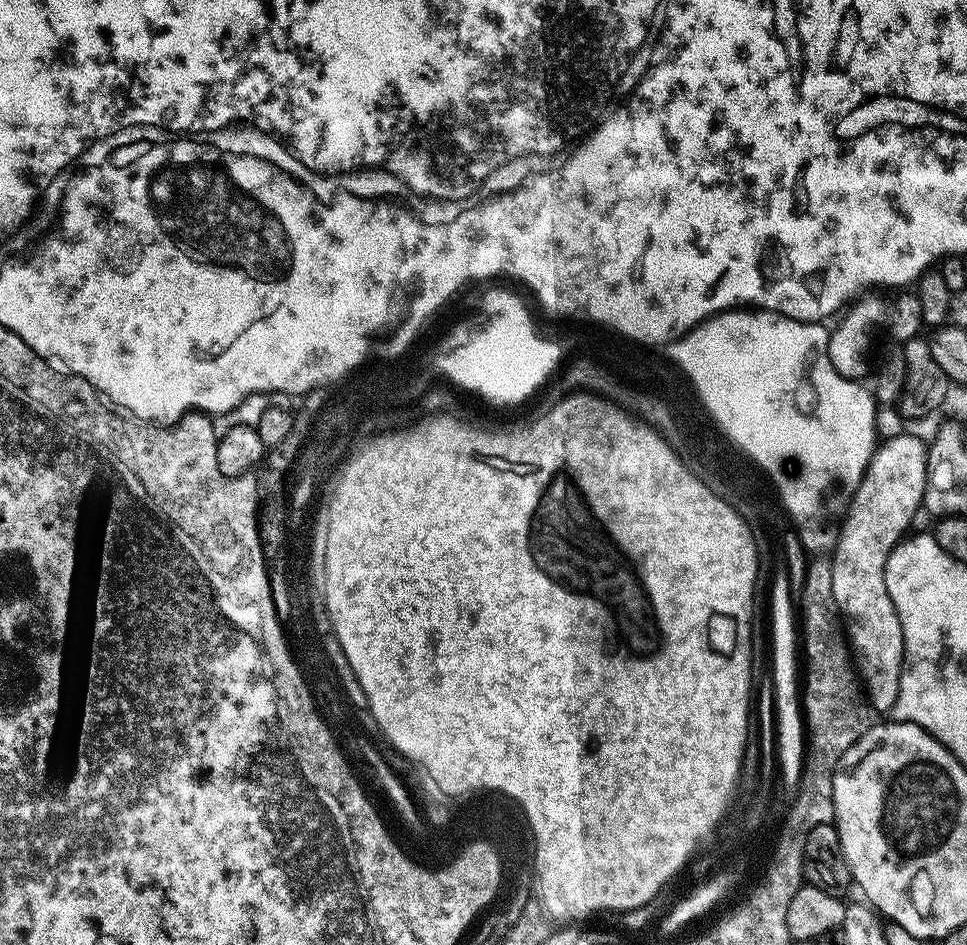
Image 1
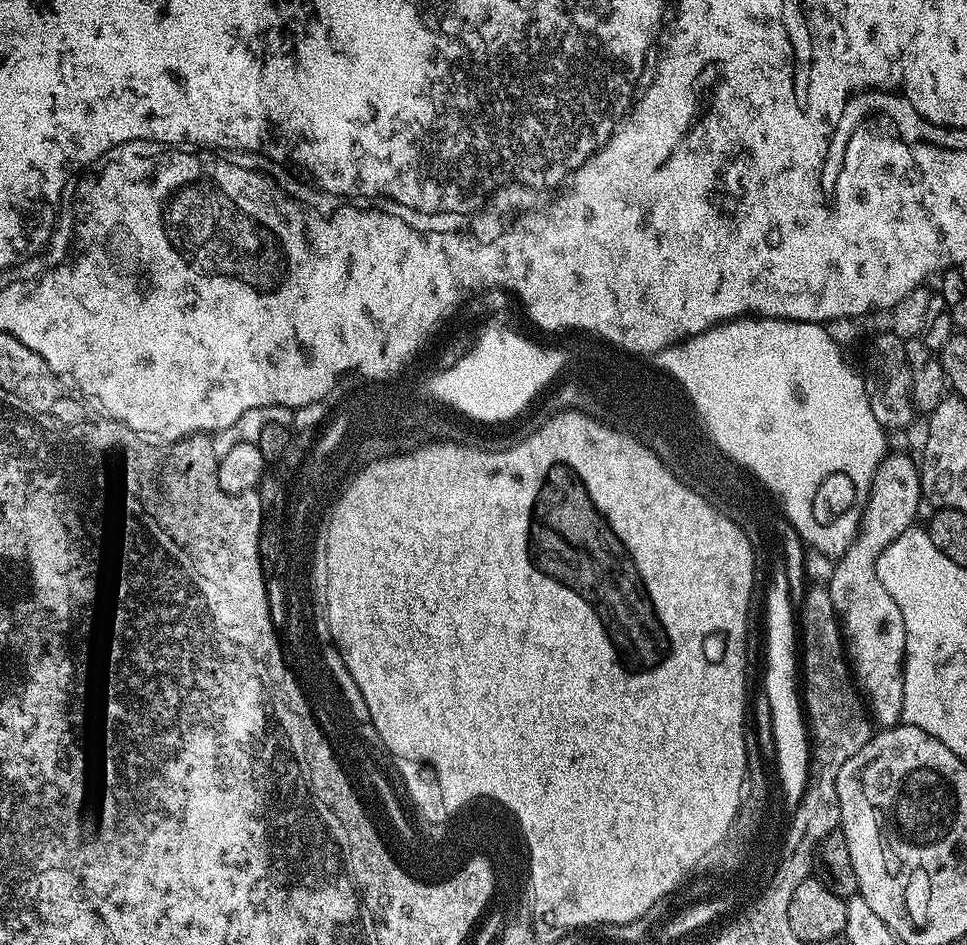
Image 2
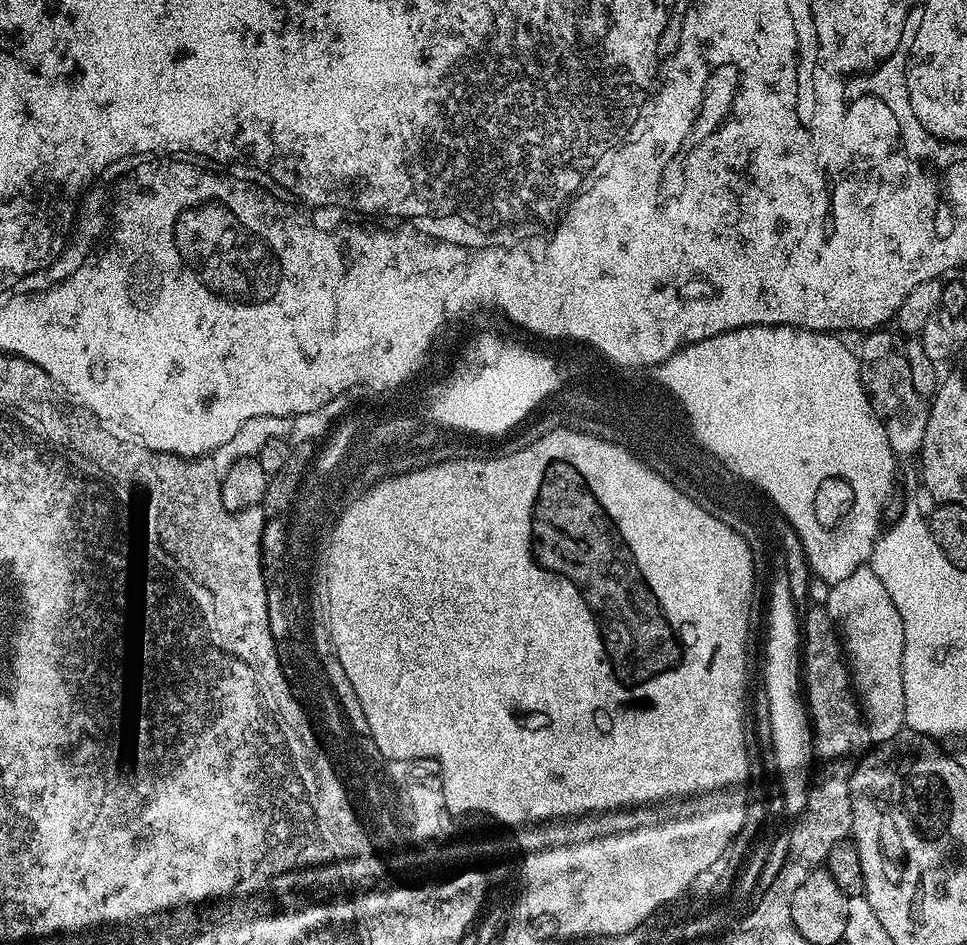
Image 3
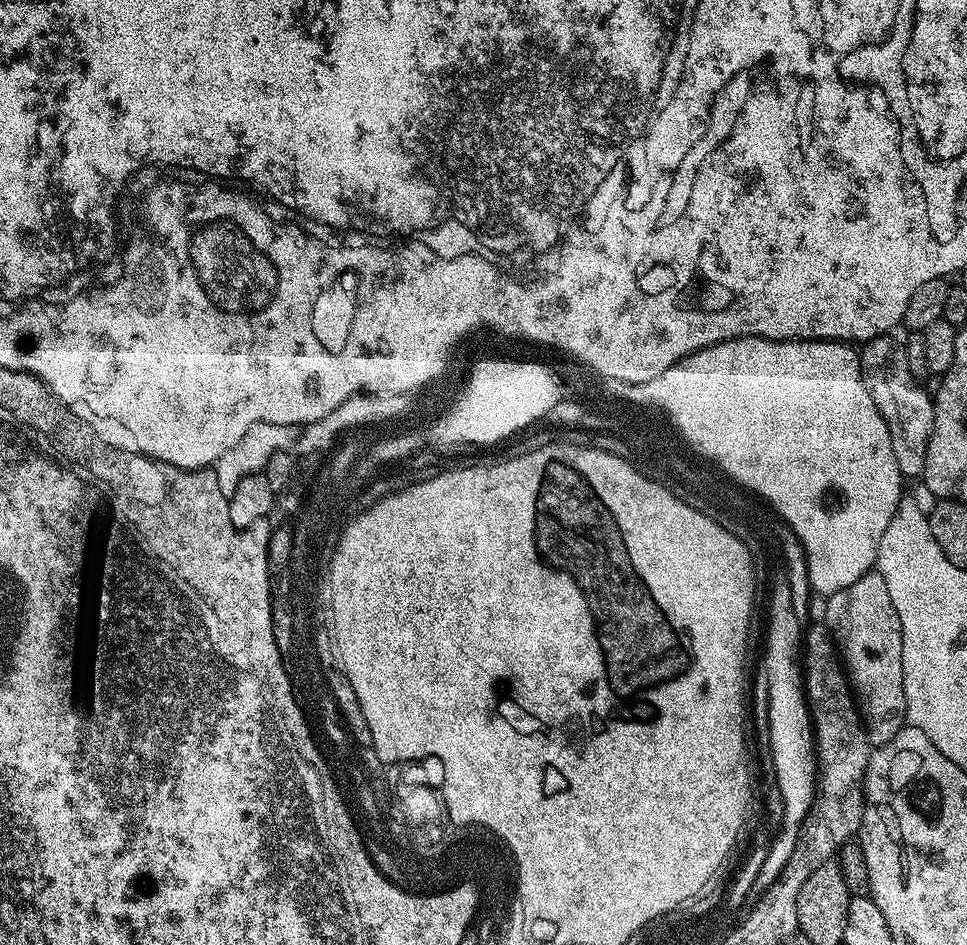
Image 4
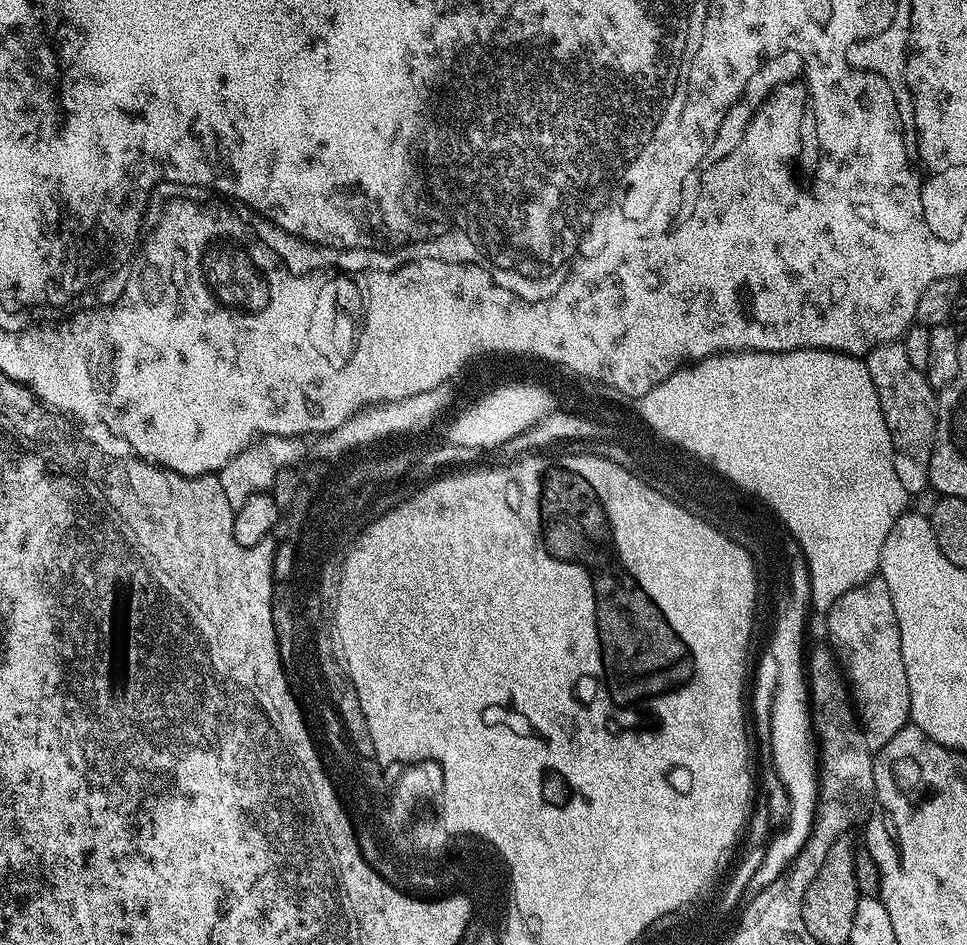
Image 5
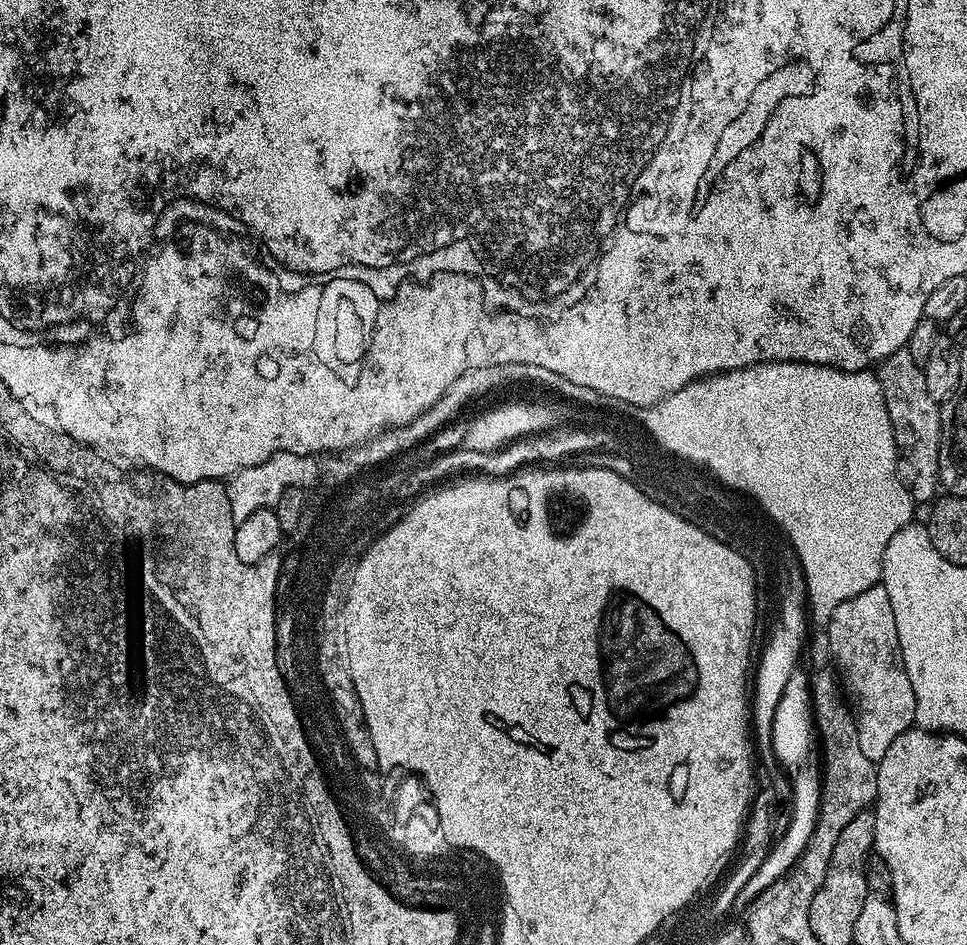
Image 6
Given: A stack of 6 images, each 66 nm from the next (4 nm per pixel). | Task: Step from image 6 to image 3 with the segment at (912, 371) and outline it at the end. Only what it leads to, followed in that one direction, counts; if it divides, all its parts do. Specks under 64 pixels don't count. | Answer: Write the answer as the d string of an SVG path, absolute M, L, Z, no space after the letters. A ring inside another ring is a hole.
M873 330L863 337L864 340L858 347L858 359L860 361L860 381L868 395L868 401L876 411L876 417L884 423L886 438L890 438L890 446L897 457L915 457L922 446L922 438L926 434L926 422L928 421L929 401L914 390L914 381L910 379L910 362L904 352L904 345L898 339L897 333L889 330Z

